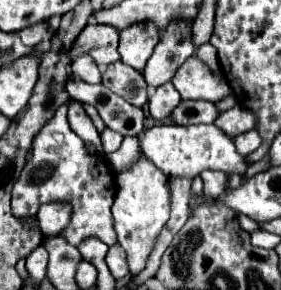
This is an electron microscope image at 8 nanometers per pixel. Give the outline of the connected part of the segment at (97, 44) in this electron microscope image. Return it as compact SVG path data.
M86 24L86 28L76 38L74 48L70 52L72 56L88 52L100 68L106 68L108 64L120 60L118 30L108 24Z

